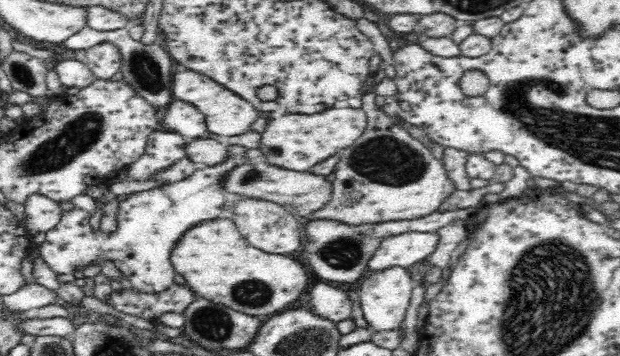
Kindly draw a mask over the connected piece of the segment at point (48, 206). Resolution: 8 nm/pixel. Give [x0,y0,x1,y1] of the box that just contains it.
[24,194,62,236]

